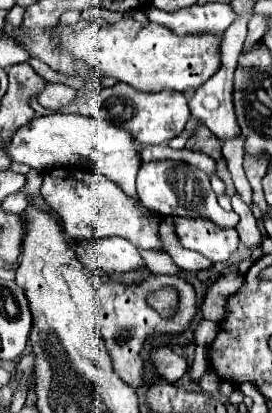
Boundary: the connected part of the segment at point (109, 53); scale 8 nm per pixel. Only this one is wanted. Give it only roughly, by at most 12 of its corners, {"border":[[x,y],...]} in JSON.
{"border":[[130,17],[54,31],[70,55],[140,91],[188,93],[220,35]]}

